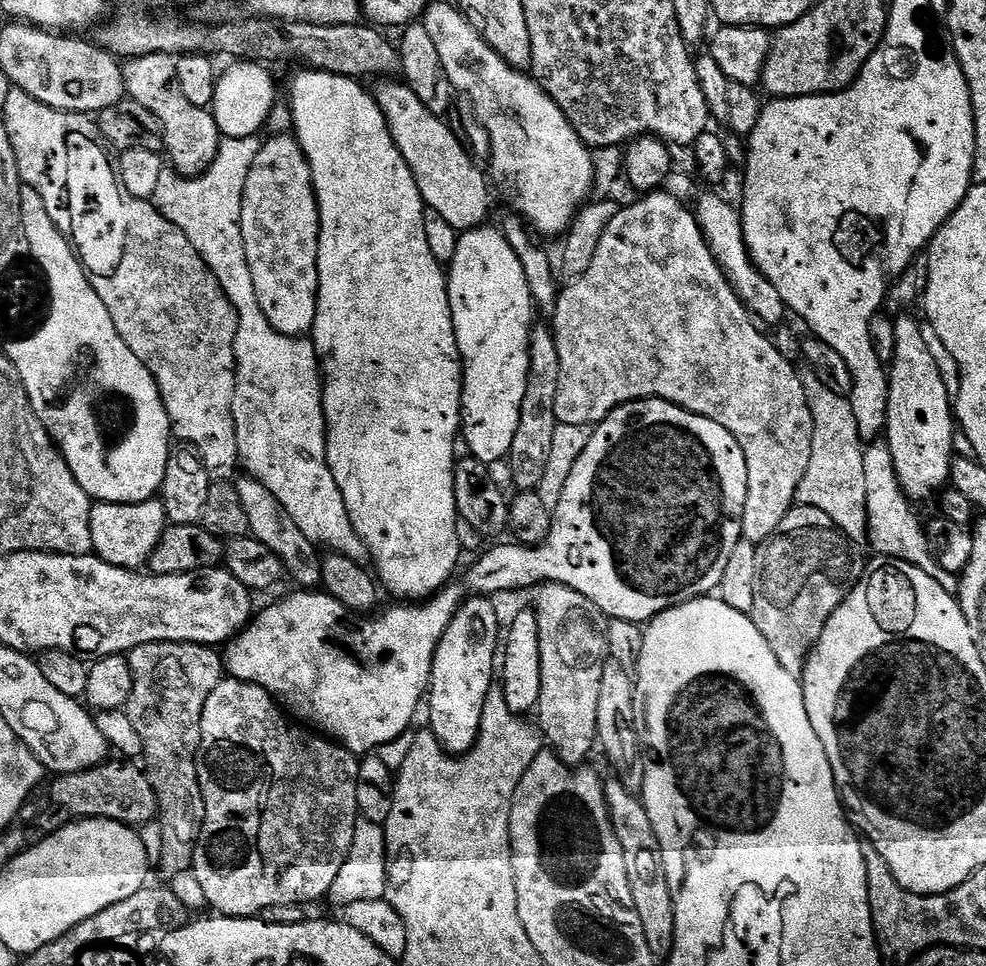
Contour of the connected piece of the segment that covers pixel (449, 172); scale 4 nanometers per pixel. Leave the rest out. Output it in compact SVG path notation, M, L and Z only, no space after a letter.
M380 82L377 88L374 88L376 105L382 110L382 114L388 123L390 134L410 170L414 174L414 182L422 194L425 205L431 211L442 214L450 226L454 226L456 233L468 232L471 228L481 227L488 216L488 188L490 192L490 180L487 175L480 173L478 165L472 161L470 153L464 149L464 144L444 125L445 121L441 117L430 114L422 102L418 102L418 96L414 90L410 90L407 84L403 82Z

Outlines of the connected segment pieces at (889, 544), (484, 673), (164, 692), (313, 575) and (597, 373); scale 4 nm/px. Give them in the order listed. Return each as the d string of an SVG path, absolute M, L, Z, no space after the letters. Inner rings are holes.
M872 442L864 450L864 469L866 470L866 514L868 515L868 544L877 557L889 556L895 560L910 562L910 566L918 566L922 574L930 574L946 594L956 596L960 590L960 576L950 574L938 566L928 549L928 538L925 525L920 524L918 517L912 513L913 503L900 489L896 480L894 460L890 458L887 443Z
M472 594L456 609L450 626L442 634L434 654L432 678L428 681L426 708L428 724L440 747L449 754L469 752L476 744L484 713L484 703L493 691L492 671L498 668L498 649L501 647L502 624L496 617L491 599Z
M143 644L137 648L133 648L126 656L130 670L132 671L132 689L126 705L126 711L133 724L134 730L138 730L138 738L142 738L142 746L144 747L144 756L146 760L152 763L151 771L148 772L148 781L154 786L154 794L156 795L156 810L158 813L158 823L162 830L162 854L158 861L158 867L165 872L168 878L189 871L192 866L192 855L196 849L196 839L200 833L201 813L198 809L200 803L200 789L196 787L196 748L200 745L200 723L202 722L202 710L206 706L206 698L210 698L210 694L216 689L225 675L226 669L221 653L215 647L207 644Z
M244 474L235 481L234 487L238 502L242 504L242 510L246 512L248 530L252 539L262 542L262 546L266 546L270 550L274 550L274 554L278 554L289 581L292 579L296 586L304 590L315 589L320 584L321 559L318 555L316 556L317 545L312 544L310 538L306 538L306 534L302 534L302 530L298 530L298 526L294 526L294 522L278 502L278 498L274 498L274 494L270 494L270 490L266 490L266 486L262 486L262 482Z
M653 190L636 199L640 200L634 201L629 208L621 207L616 217L610 222L610 226L606 226L606 234L602 234L602 242L598 242L598 250L588 269L577 280L571 281L565 292L563 289L557 295L556 311L550 320L550 327L556 333L558 366L560 367L556 398L557 421L570 426L583 424L595 426L623 404L633 404L636 400L665 400L678 405L679 408L684 408L687 412L693 412L702 418L710 418L710 422L718 422L718 426L726 426L726 430L734 434L738 446L742 446L742 454L746 454L748 489L746 490L746 510L742 514L742 537L759 546L770 538L770 534L774 534L774 530L778 530L782 518L786 518L788 511L796 504L796 491L806 474L806 466L810 466L812 415L808 409L804 381L797 365L782 358L782 354L778 354L775 343L765 333L754 330L751 321L752 313L736 297L728 277L712 257L712 252L708 249L708 243L704 241L704 235L700 230L700 224L696 221L695 211L685 201L672 198L663 190Z

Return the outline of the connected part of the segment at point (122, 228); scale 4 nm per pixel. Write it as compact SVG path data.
M12 88L9 93L9 96L4 100L2 123L6 126L6 130L10 134L10 146L14 150L14 158L18 162L21 181L27 187L38 190L42 202L46 202L46 210L50 214L50 218L58 226L58 230L64 236L68 237L76 255L80 258L80 263L84 265L84 271L88 274L90 286L94 286L98 298L102 298L102 306L106 306L106 310L110 310L110 318L114 322L114 326L118 330L122 342L126 342L126 346L134 354L134 358L138 358L138 362L142 362L142 366L146 366L146 370L150 370L150 374L160 391L160 397L166 408L168 421L172 424L173 437L177 441L191 446L198 453L201 462L204 463L206 470L213 477L235 477L238 472L238 465L240 464L240 451L238 450L238 442L236 441L236 427L234 426L234 418L232 417L232 399L234 398L234 386L236 385L234 342L236 341L236 331L238 330L238 318L236 317L236 311L230 302L230 298L224 296L224 291L218 286L218 278L214 278L214 274L208 269L206 262L202 262L198 250L194 250L194 246L190 246L186 234L182 234L182 230L175 228L159 212L155 204L147 200L134 198L129 192L125 192L121 188L117 169L114 167L113 161L111 164L108 161L107 154L104 153L105 145L101 143L102 137L97 121L91 115L83 112L59 112L57 108L51 108L34 98L30 98L21 88Z

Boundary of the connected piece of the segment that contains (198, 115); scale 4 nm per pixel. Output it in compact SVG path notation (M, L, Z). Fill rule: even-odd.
M150 54L127 61L122 69L127 95L134 102L138 102L138 106L146 106L146 110L150 110L150 114L158 118L164 131L164 152L167 159L170 164L172 159L171 167L187 178L200 176L212 165L222 137L216 119L208 108L199 108L194 106L194 102L186 102L182 90L175 83L176 62L175 56Z

